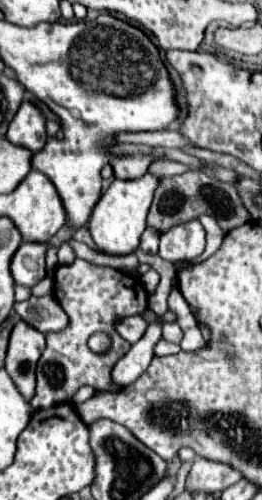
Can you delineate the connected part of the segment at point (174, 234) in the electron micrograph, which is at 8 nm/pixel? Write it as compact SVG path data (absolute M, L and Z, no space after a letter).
M198 220L176 224L160 234L160 256L168 262L198 258L206 248L206 230Z

